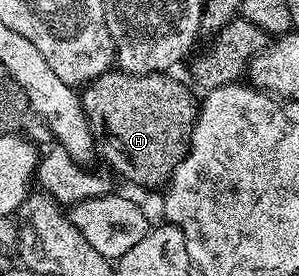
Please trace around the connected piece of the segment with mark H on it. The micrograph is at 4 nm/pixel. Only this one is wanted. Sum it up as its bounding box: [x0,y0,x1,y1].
[79,70,199,189]

